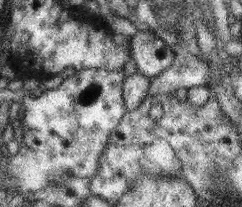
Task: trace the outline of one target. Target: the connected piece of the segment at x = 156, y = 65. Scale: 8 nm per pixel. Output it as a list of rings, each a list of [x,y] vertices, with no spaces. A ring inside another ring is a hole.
[[[138,31],[130,37],[131,58],[136,72],[152,79],[159,77],[176,58],[174,49],[158,40],[153,31]]]

